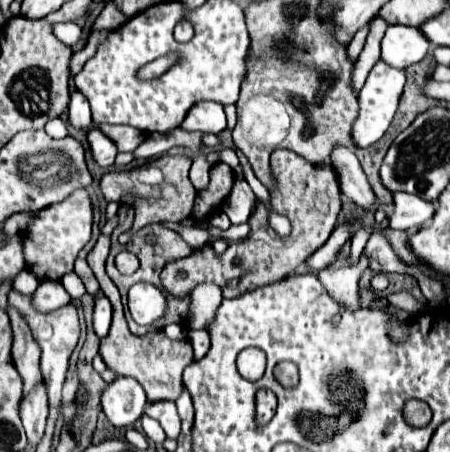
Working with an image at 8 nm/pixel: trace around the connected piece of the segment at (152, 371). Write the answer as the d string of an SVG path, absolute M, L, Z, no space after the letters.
M95 274L103 294L113 304L113 324L105 338L101 338L101 356L107 368L111 368L117 376L131 376L135 378L147 392L147 400L177 400L181 394L181 374L185 366L193 362L193 348L189 340L169 340L163 332L153 332L147 336L131 334L127 320L123 316L123 304L117 286L109 280L107 274Z

